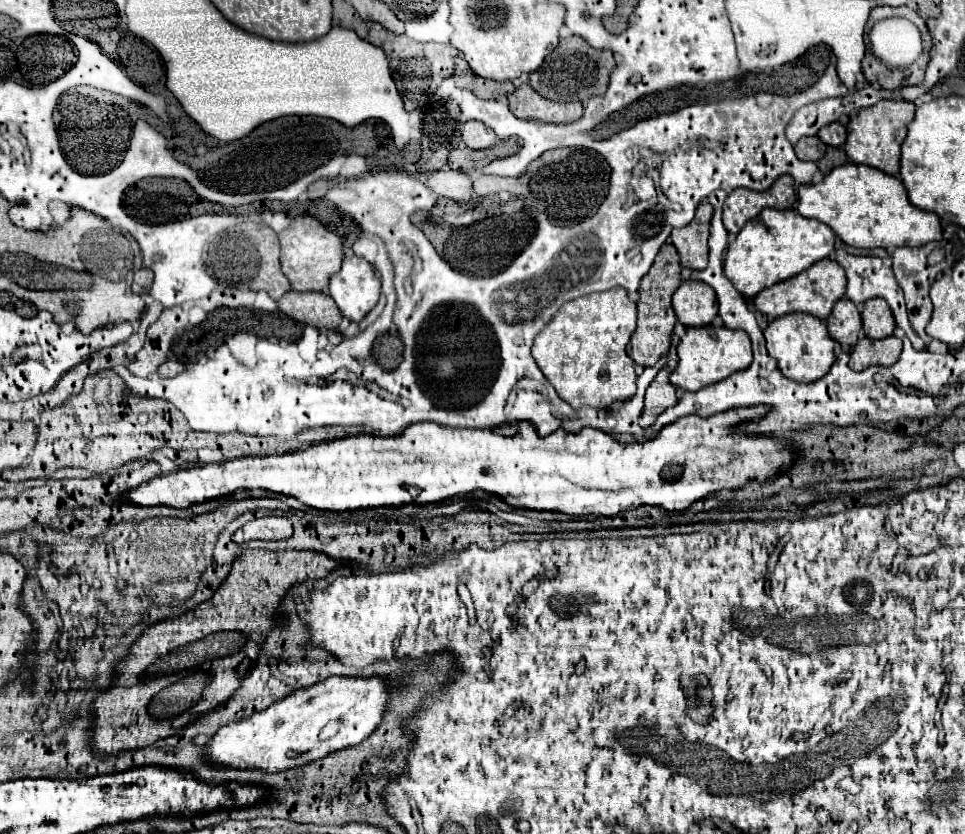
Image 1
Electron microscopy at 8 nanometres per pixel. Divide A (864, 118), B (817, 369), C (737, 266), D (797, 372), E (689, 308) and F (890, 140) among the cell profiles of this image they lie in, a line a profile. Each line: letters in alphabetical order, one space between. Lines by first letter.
A F
B D
C
E

